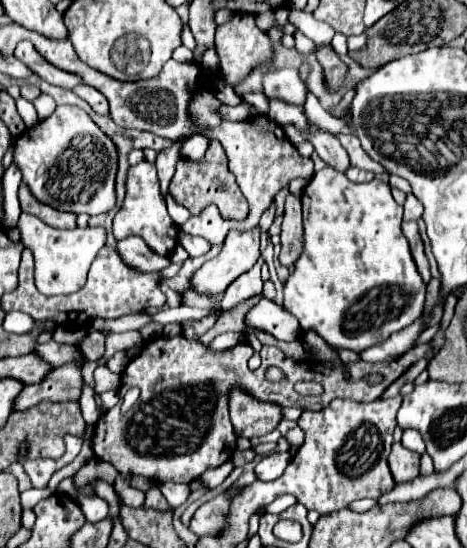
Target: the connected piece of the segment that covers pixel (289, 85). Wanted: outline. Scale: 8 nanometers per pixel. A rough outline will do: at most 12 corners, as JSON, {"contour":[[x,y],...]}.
{"contour":[[271,68],[263,76],[267,96],[305,104],[307,88],[295,68]]}

